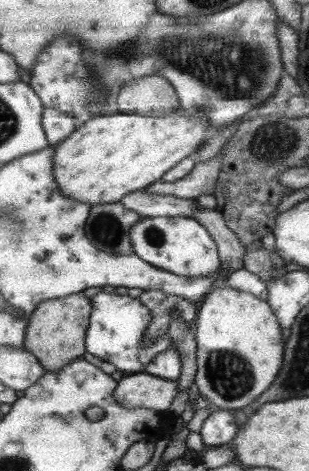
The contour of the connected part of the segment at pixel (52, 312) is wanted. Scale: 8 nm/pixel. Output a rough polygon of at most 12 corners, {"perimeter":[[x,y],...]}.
{"perimeter":[[82,292],[38,303],[24,350],[59,371],[83,357],[92,306]]}

